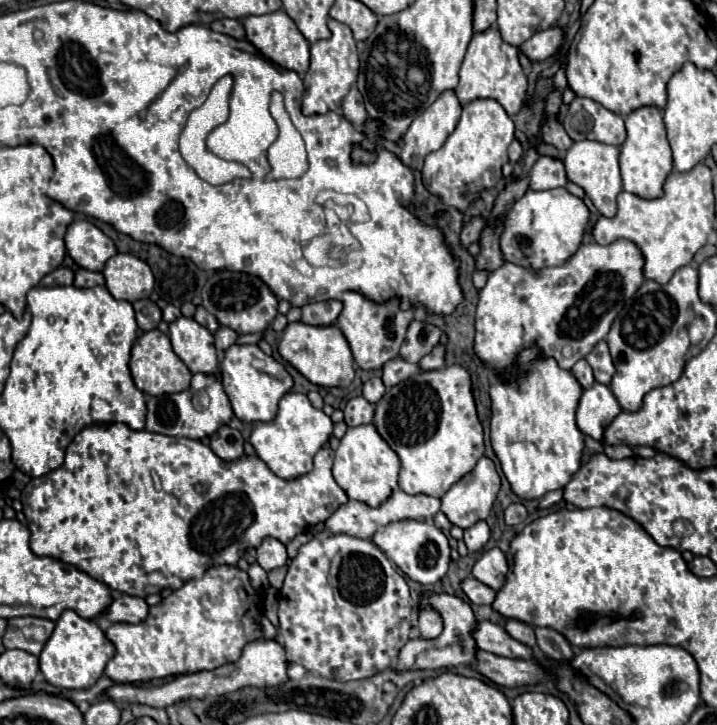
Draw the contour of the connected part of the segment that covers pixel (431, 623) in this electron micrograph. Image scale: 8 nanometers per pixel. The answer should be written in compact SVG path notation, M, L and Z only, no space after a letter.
M423 610L419 614L419 620L417 620L417 630L421 634L421 638L425 640L433 640L439 636L439 630L443 628L443 620L441 616L435 612L435 610Z

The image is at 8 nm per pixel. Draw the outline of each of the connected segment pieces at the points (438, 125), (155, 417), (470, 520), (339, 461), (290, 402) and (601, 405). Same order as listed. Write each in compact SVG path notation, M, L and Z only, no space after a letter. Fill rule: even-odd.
M441 92L439 98L425 112L421 112L421 116L417 116L405 132L401 160L413 170L421 170L427 154L439 150L447 136L455 130L459 116L461 104L455 92Z
M193 374L191 386L187 390L147 400L147 430L165 436L183 436L201 440L215 434L231 418L233 418L231 402L221 382L213 374ZM195 398L201 398L201 406L195 404Z
M483 456L477 466L463 476L459 484L453 484L447 496L441 498L441 510L455 526L469 528L477 520L485 520L489 516L499 488L501 476L493 460Z
M361 424L349 428L341 438L339 448L335 450L333 478L347 492L351 500L359 500L371 508L377 508L389 500L393 490L397 490L399 464L401 464L399 456L379 436L375 424Z
M289 392L279 402L279 412L271 422L255 422L251 432L251 444L257 456L283 480L299 478L313 468L315 452L327 444L329 436L333 434L333 422L323 412L317 410L305 394Z
M595 382L587 388L577 406L577 426L583 434L601 440L603 430L607 424L621 412L621 406L613 392L605 386Z

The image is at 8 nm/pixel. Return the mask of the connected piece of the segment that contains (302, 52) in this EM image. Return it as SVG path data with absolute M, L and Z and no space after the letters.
M277 10L271 14L263 14L263 16L247 16L243 20L245 26L245 34L247 40L273 64L279 64L281 68L293 70L299 76L303 76L309 68L309 42L305 40L305 36L299 32L299 28L295 26L295 22L287 16L285 10Z

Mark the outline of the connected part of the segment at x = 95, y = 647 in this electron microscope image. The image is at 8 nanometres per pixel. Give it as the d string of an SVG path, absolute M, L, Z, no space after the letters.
M67 610L55 622L55 630L47 640L43 652L39 654L39 666L49 684L67 690L85 690L103 676L105 666L109 658L113 658L113 654L115 646L111 644L111 640L107 640L105 632L95 620L81 618L73 610Z

